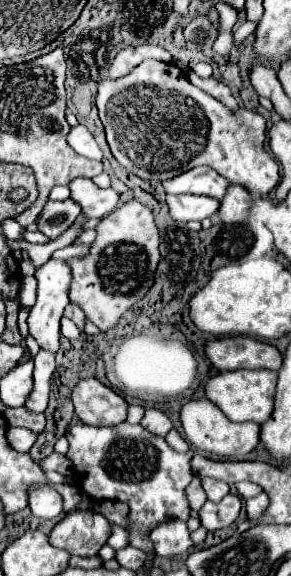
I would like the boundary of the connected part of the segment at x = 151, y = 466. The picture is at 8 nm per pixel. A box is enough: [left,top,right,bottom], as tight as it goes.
[66,422,194,552]

